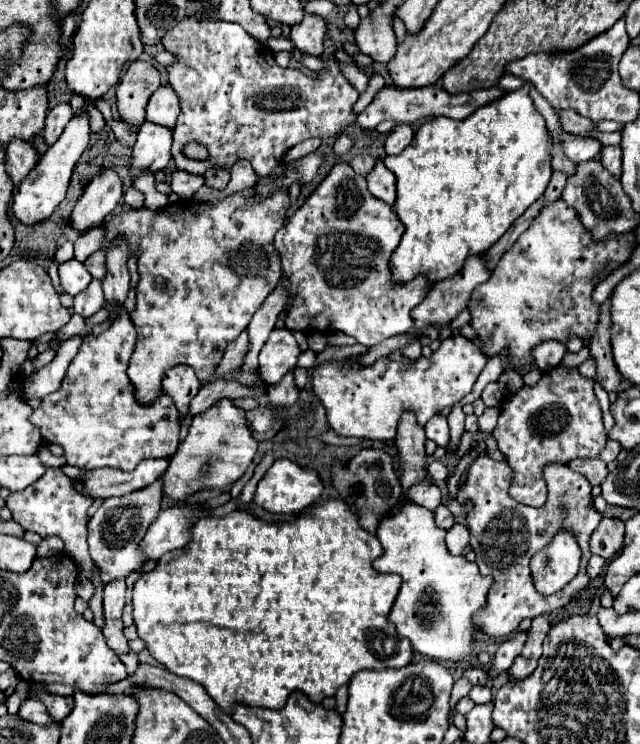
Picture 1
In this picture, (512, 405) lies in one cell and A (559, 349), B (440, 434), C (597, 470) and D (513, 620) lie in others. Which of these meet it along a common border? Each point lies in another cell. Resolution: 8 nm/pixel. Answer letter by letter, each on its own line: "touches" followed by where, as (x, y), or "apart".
A: touches (552, 368)
B: apart
C: touches (583, 458)
D: touches (544, 481)

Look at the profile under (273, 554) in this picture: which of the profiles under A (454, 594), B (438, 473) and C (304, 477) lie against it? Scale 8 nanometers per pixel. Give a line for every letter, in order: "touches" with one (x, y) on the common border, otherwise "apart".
A: touches (396, 594)
B: apart
C: touches (307, 507)

